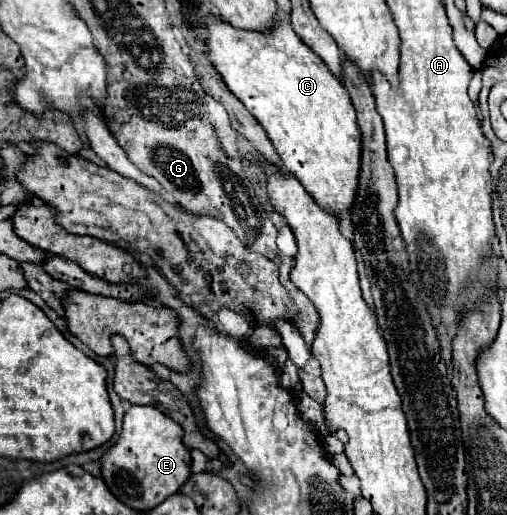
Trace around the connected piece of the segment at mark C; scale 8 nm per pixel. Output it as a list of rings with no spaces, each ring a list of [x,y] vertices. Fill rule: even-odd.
[[[218,17],[208,19],[210,41],[208,57],[214,63],[216,71],[222,75],[228,89],[246,105],[246,109],[256,117],[256,121],[268,133],[274,149],[278,151],[282,165],[292,173],[306,191],[316,199],[318,205],[326,207],[332,215],[340,215],[350,211],[354,203],[354,191],[358,189],[358,163],[360,163],[360,147],[362,135],[356,127],[356,111],[344,89],[342,81],[330,75],[330,69],[322,63],[322,59],[310,51],[302,43],[302,39],[292,31],[286,19],[280,19],[272,31],[242,31]]]

